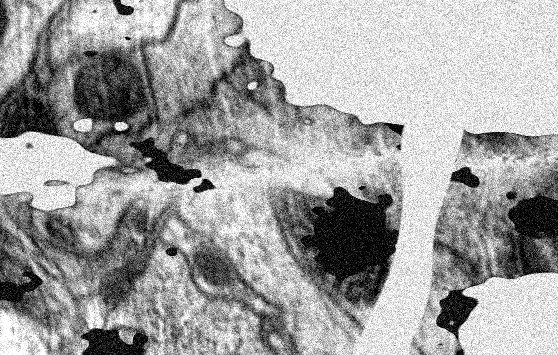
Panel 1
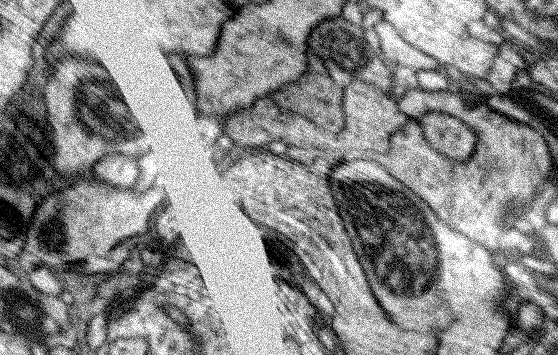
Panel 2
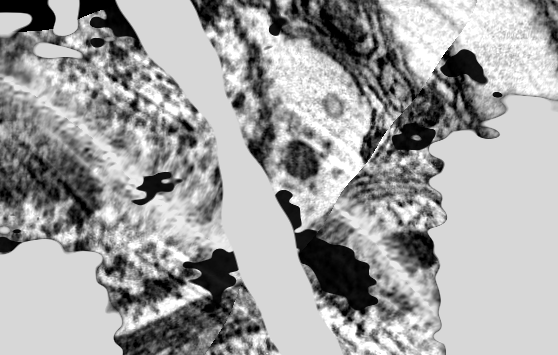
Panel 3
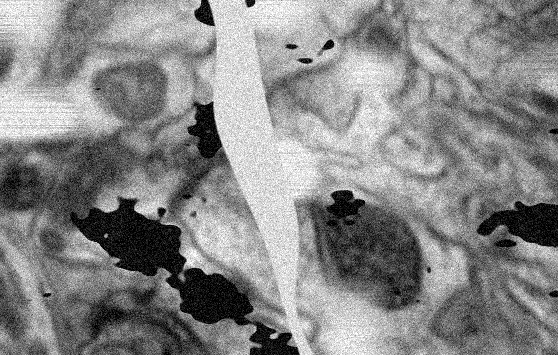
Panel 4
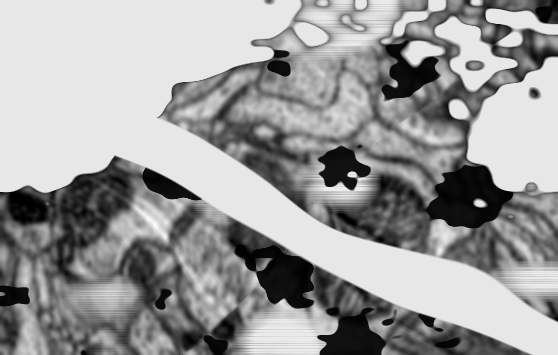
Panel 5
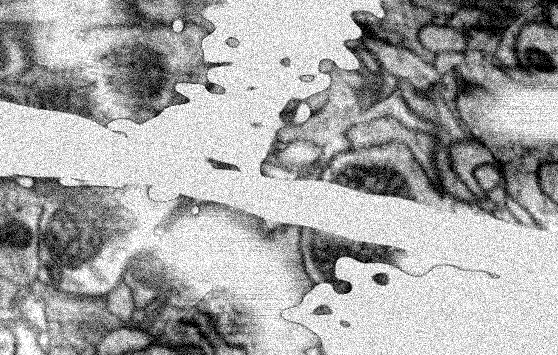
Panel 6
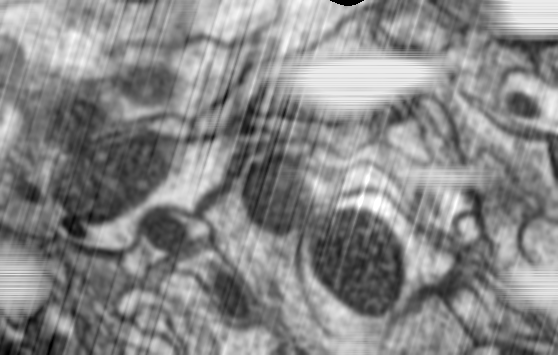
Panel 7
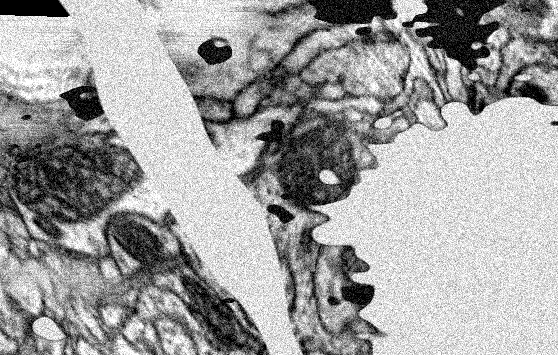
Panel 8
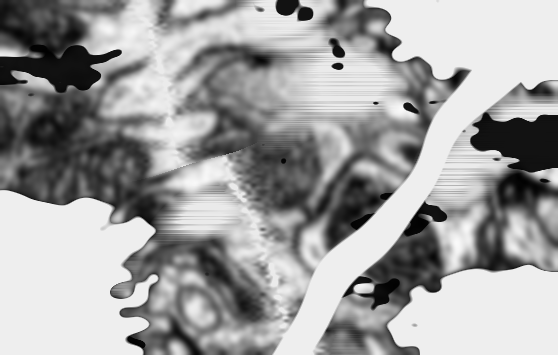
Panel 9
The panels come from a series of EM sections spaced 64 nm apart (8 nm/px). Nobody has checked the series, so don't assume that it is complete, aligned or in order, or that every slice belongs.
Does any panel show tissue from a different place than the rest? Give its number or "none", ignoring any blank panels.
3

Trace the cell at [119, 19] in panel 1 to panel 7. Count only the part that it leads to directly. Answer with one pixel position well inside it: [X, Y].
[232, 9]

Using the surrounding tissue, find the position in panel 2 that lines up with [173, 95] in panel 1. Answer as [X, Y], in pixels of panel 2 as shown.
[213, 106]

